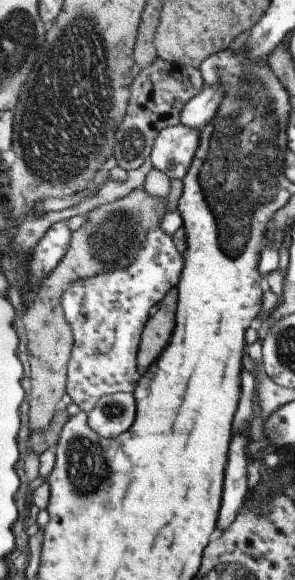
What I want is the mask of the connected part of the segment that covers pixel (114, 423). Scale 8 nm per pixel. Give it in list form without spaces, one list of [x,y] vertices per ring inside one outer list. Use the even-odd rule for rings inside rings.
[[[132,393],[104,395],[87,412],[87,424],[102,438],[114,438],[130,428],[134,412]]]

